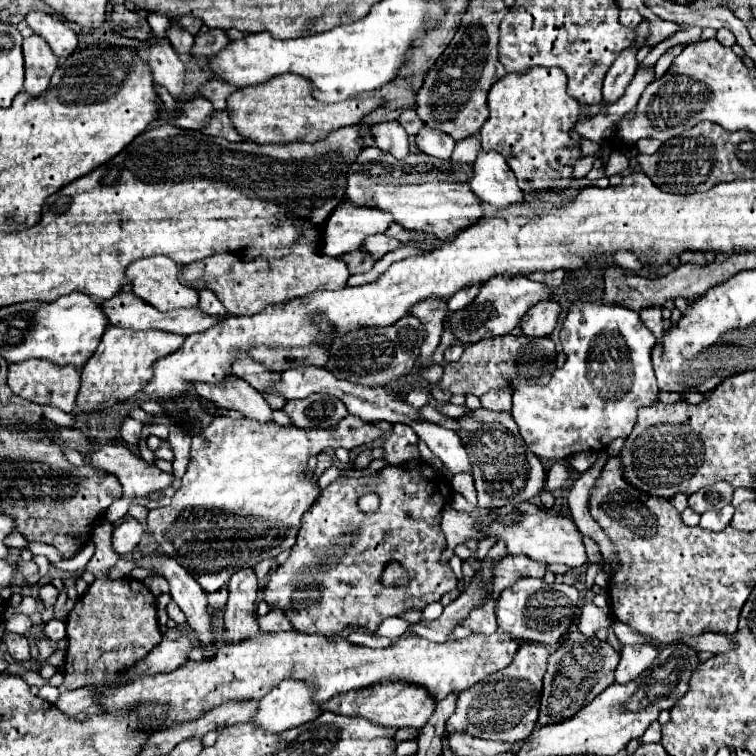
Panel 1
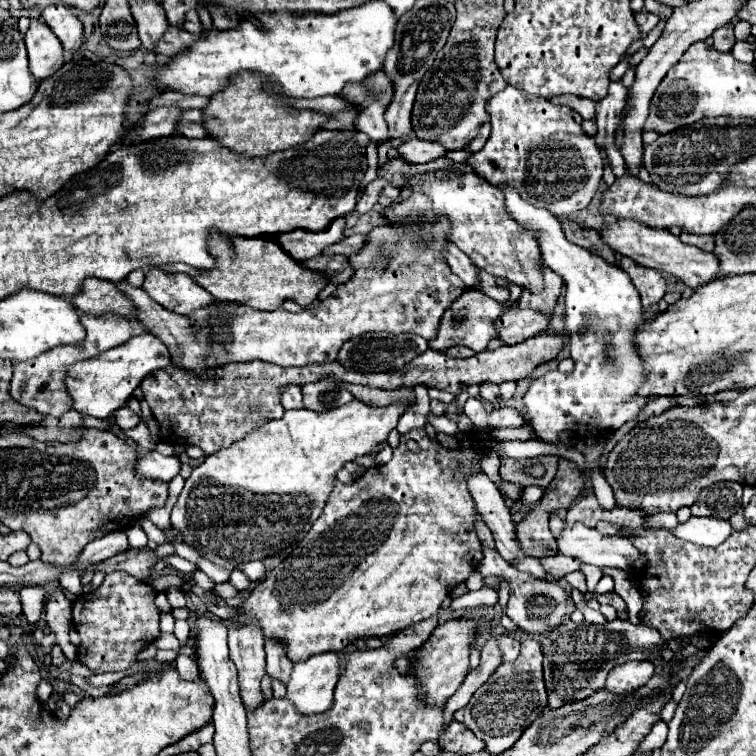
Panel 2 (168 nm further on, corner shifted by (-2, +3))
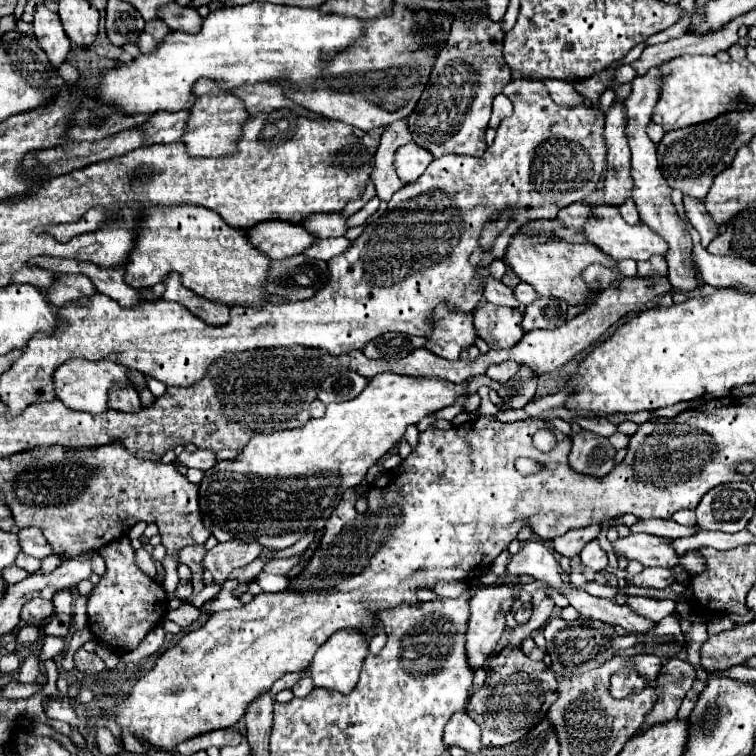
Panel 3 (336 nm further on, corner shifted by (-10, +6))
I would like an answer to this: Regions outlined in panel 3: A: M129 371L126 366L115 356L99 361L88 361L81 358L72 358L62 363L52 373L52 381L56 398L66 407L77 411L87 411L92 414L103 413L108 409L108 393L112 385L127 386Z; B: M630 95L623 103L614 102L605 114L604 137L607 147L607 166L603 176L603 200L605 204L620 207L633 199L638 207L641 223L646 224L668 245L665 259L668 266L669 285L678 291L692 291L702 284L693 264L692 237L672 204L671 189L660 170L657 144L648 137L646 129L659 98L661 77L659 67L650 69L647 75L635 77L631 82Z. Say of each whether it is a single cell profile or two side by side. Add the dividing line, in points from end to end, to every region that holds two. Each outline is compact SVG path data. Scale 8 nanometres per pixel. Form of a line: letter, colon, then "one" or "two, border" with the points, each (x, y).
A: one
B: two, border (623, 103), (625, 113), (624, 133), (630, 150), (630, 174), (633, 179), (632, 198)

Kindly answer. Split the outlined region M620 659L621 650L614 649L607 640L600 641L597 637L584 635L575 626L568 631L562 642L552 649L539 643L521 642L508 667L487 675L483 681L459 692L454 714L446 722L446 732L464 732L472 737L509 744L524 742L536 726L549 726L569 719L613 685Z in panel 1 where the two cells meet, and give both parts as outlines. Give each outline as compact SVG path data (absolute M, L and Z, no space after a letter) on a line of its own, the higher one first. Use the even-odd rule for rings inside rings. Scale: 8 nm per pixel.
M572 627L562 642L552 647L546 673L537 726L549 726L569 719L581 711L596 696L615 683L616 666L621 659L621 650L614 649L606 641L588 637L577 627Z
M521 642L508 667L459 692L454 714L446 722L446 732L464 732L472 737L509 744L524 742L537 726L543 677L551 652L545 645Z

